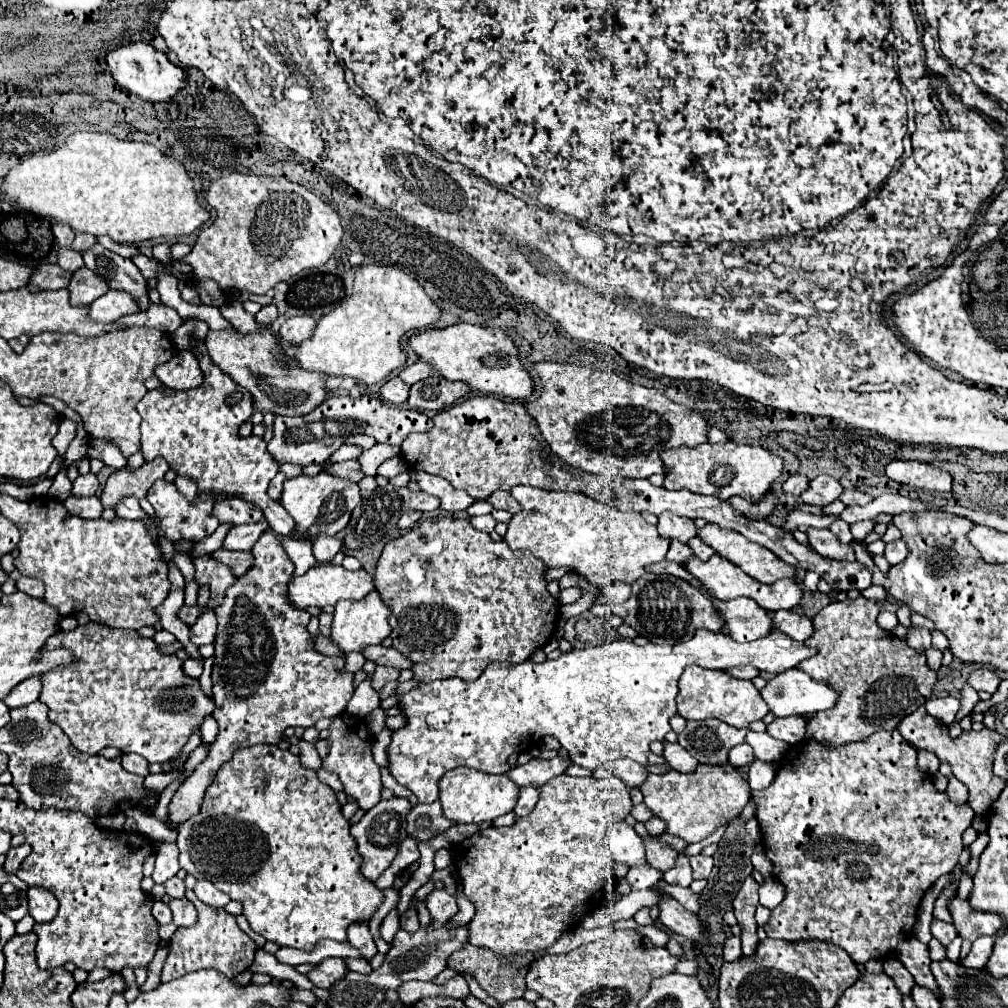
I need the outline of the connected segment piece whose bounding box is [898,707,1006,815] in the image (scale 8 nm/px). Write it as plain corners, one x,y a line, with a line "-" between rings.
918,707
912,715
904,717
902,723
898,725
898,731
916,749
930,749
930,751
934,751
938,755
940,761
948,761
952,765
954,777
958,781
962,781
970,791
968,805
974,809
974,813
980,813
980,815
986,813
990,809
990,805
998,799
1002,789
1006,787
1006,781
996,777
994,771
992,771
994,753
996,753
996,747
1002,741
1006,741
1004,735
984,727
982,731
970,731
970,733
962,733
958,739
950,739
948,727
942,725
940,721
934,721
934,717
930,717
924,707

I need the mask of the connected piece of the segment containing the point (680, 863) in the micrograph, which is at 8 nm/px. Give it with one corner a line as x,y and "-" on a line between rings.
678,853
676,865
664,873
664,881
668,881
670,885
680,885
680,887
688,887
694,879
692,879
692,869
690,869
690,857
684,853

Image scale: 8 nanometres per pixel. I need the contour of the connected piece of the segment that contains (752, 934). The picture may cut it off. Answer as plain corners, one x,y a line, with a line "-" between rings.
748,877
744,881
744,885
740,887
734,899
734,913
736,913
736,919
738,919
738,925
742,927
742,935
740,935
740,941
742,941
742,955
744,957
752,957
756,947
758,947
758,935
756,935
756,919
754,919
754,911
758,907
758,883

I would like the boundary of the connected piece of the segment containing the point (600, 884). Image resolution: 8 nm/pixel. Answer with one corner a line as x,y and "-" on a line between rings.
564,773
564,775
560,775
560,777
554,777
552,781
548,781
548,783
542,787
540,801
538,801
536,809
534,809
530,815
518,817
516,823
514,823
512,827
490,827
490,829
478,831
478,833
470,835
468,839
464,839
458,847
454,847
454,865
456,865
456,873
460,875
460,883
462,883
462,887
464,887
466,897
472,901
472,905
474,905
474,909
476,909
472,921
468,923
468,943
478,945
478,947
492,949
494,953
500,953
500,955
502,955
502,961
510,963
510,961
514,959
516,953
542,951
542,949
550,947
564,931
576,927
588,911
599,906
599,903
604,897
604,883
613,878
613,868
616,862
612,858
610,847
602,851
602,837
604,837
608,825
626,819
626,815
630,813
630,809
632,809
632,801
630,801
630,795
628,795
628,787
624,785
622,779
618,779
618,777
608,777
608,779
570,777
570,775

